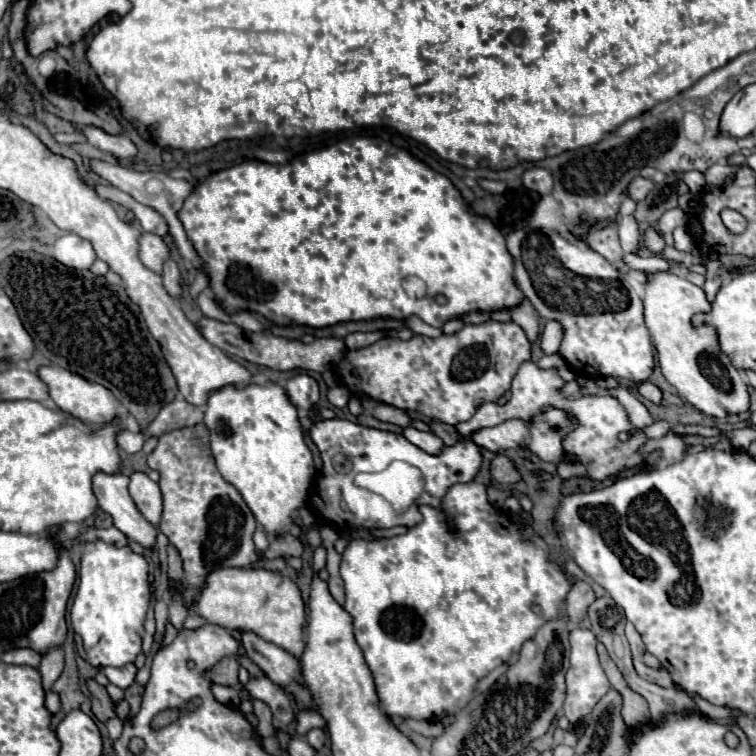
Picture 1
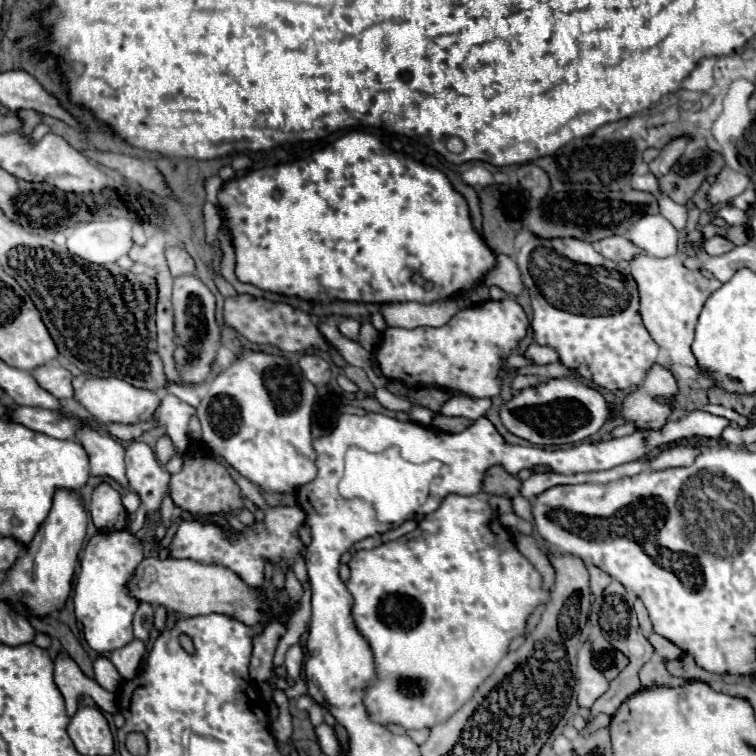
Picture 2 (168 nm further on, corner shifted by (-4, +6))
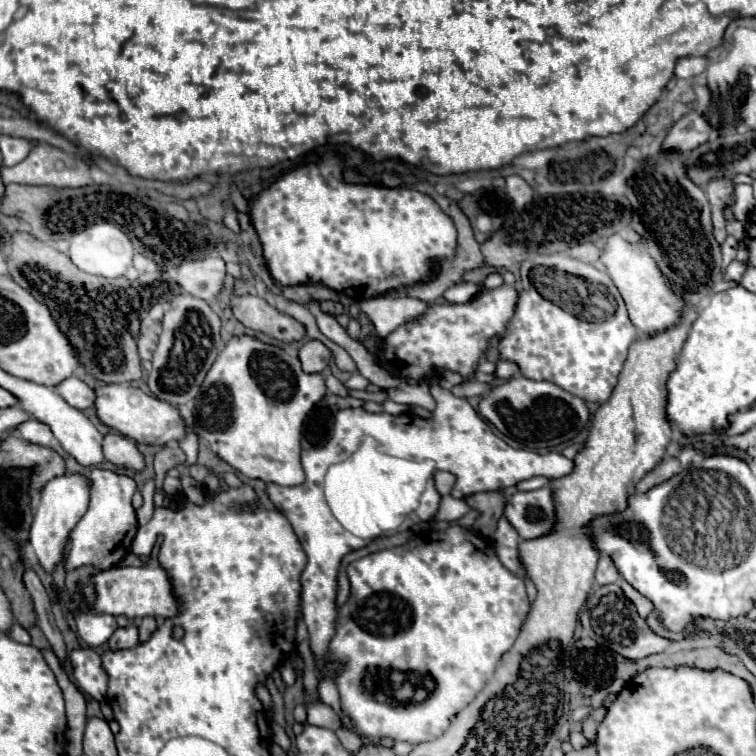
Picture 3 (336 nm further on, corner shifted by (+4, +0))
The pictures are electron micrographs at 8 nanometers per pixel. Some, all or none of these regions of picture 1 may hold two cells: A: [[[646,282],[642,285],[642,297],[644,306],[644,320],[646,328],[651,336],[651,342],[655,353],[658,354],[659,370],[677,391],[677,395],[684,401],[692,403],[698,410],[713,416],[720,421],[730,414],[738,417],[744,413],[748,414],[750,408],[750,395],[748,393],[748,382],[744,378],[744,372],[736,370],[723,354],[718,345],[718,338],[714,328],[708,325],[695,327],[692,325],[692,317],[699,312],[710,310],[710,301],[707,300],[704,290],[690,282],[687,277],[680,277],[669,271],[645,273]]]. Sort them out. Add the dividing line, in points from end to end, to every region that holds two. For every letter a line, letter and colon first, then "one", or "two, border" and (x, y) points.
A: one

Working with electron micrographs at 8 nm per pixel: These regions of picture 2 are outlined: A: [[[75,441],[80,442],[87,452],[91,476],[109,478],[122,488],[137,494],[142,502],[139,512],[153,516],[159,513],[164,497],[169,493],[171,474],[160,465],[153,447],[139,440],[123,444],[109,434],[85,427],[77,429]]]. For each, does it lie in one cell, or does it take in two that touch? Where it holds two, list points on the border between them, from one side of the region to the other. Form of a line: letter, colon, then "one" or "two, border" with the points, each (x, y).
A: two, border (125, 444), (125, 475), (129, 488)

